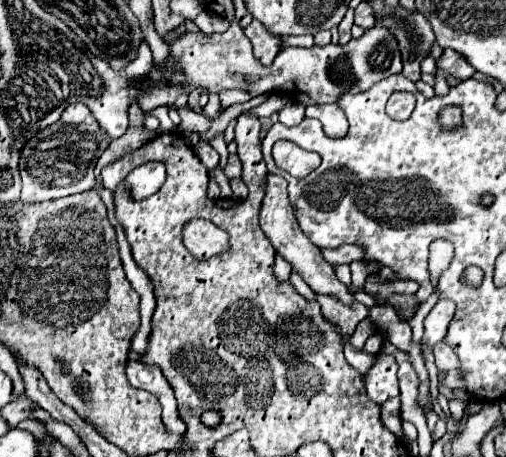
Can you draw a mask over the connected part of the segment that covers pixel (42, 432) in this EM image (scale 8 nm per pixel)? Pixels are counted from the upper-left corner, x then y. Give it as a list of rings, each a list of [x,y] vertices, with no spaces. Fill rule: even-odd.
[[[23,420],[23,422],[19,424],[19,428],[23,428],[23,430],[27,430],[27,432],[31,432],[31,434],[35,434],[37,438],[47,436],[45,426],[43,426],[41,422],[37,422],[37,420]]]

